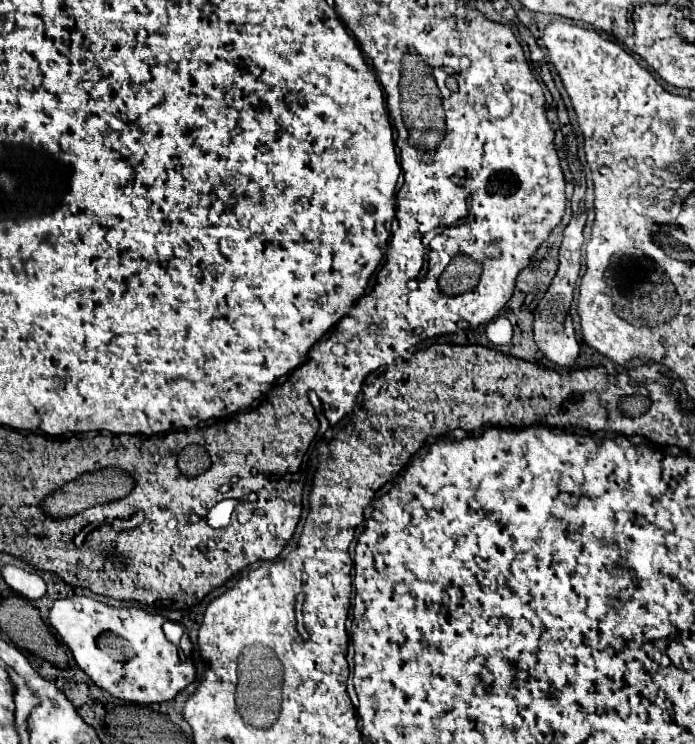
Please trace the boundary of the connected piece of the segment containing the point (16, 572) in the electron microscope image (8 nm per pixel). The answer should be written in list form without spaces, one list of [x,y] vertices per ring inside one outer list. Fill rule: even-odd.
[[[4,566],[2,568],[2,578],[6,584],[20,596],[28,600],[38,600],[46,592],[46,584],[38,574],[32,574],[30,570],[16,568],[16,566]]]

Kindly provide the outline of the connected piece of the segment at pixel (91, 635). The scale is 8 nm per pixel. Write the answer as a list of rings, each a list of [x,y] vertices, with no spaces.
[[[72,596],[56,600],[48,620],[58,638],[70,648],[76,664],[98,688],[116,698],[138,704],[170,702],[196,680],[190,636],[184,632],[180,642],[172,644],[162,630],[163,616],[148,614],[142,608],[112,608],[94,598]]]

